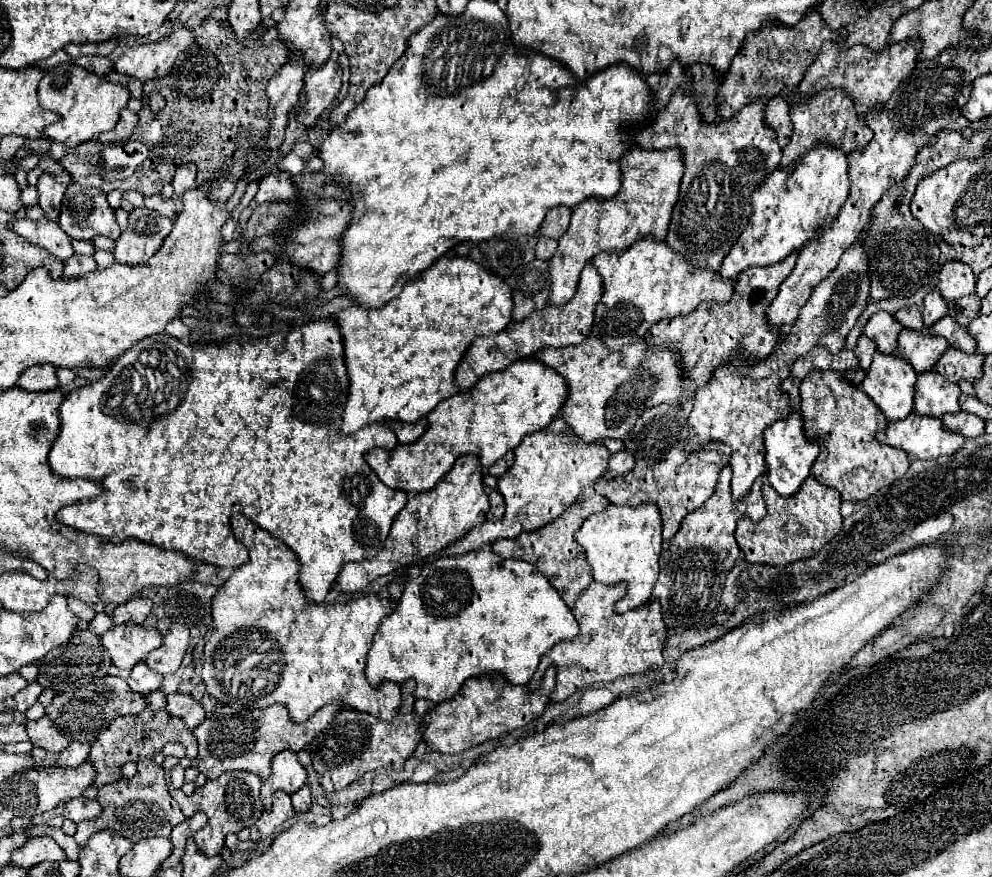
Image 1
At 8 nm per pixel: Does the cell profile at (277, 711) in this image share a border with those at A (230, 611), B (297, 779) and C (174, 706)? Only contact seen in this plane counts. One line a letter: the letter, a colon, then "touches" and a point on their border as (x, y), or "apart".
A: touches (278, 703)
B: touches (274, 756)
C: touches (203, 719)

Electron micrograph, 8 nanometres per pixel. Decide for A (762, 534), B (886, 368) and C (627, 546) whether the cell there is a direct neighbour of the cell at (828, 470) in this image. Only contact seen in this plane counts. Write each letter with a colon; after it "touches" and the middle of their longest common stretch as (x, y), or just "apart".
A: touches (828, 485)
B: touches (874, 403)
C: apart

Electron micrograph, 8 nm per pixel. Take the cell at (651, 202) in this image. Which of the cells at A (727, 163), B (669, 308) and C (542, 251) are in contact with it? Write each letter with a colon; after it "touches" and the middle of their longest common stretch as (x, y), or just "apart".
A: touches (679, 192)
B: touches (629, 245)
C: touches (555, 251)

